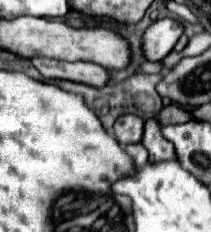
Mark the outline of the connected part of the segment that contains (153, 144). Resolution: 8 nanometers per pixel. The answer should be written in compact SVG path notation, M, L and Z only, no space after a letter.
M148 119L148 121L146 121L142 145L144 145L144 147L148 149L148 153L150 153L148 163L160 163L160 161L176 159L176 151L174 151L174 147L172 147L172 143L162 137L160 125L158 125L156 119Z

